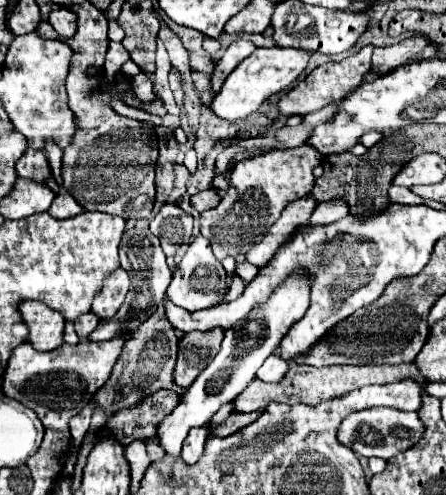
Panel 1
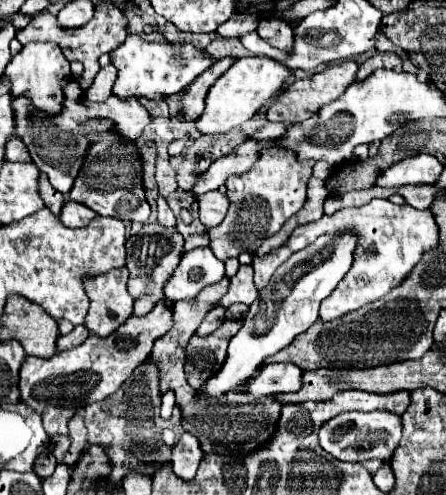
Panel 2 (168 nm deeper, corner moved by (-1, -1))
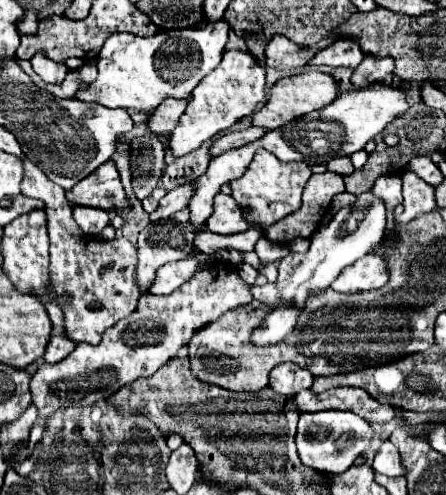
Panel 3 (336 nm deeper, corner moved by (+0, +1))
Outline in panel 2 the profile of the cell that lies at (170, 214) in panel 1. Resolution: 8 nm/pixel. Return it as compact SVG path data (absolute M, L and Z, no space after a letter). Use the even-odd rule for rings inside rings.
M158 196L158 224L162 224L164 228L170 228L170 230L176 228L176 216L170 210L170 206L166 204L164 196Z

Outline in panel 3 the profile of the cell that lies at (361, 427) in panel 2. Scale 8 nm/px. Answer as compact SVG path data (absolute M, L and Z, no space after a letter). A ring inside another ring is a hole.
M341 410L303 412L299 416L299 426L295 434L301 462L317 472L327 472L327 474L345 472L355 462L355 458L365 452L371 438L373 438L373 430L367 420L359 418L353 412L341 412Z

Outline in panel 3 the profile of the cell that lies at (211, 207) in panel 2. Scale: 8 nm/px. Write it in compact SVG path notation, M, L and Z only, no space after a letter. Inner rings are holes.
M225 194L215 196L215 212L207 220L207 230L215 234L237 234L249 228L249 220L245 220L239 204Z

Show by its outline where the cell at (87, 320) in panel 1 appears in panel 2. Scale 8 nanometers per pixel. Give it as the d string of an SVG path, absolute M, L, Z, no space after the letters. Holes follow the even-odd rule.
M84 324L74 326L74 330L70 334L58 338L58 350L68 350L68 348L74 348L74 346L80 346L88 336L90 336L90 332Z

